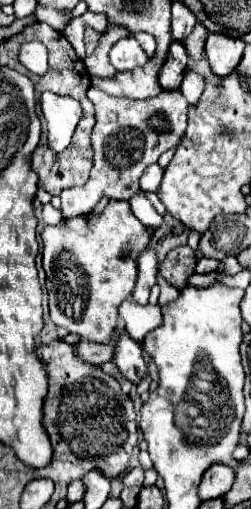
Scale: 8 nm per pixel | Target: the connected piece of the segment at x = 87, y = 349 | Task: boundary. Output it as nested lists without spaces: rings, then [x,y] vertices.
[[[79,341],[73,345],[75,349],[75,355],[89,363],[89,365],[101,365],[105,361],[111,361],[113,359],[113,345],[97,345],[93,341]]]

